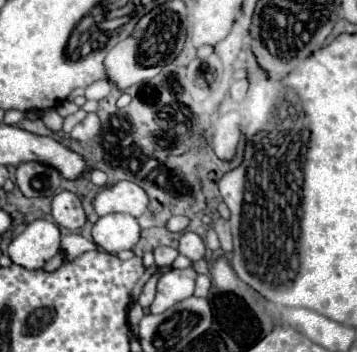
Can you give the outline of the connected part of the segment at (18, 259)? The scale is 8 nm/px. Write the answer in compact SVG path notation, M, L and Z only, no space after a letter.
M45 219L31 221L21 235L17 235L7 249L11 261L25 269L41 269L59 251L59 227Z

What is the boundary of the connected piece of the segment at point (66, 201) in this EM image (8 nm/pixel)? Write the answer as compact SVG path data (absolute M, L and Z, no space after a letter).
M61 191L53 197L51 215L53 215L57 225L61 225L65 229L71 229L71 231L81 229L87 221L81 199L71 191Z

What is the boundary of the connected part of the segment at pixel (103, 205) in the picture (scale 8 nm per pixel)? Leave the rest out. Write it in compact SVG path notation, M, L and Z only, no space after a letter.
M119 181L97 193L95 211L99 217L109 213L129 213L139 217L147 209L147 203L149 199L139 185L131 181Z

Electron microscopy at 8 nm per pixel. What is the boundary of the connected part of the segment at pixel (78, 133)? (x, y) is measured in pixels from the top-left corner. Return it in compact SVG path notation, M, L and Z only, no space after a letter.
M89 113L79 125L73 127L73 131L69 133L71 139L75 141L89 141L93 139L95 135L99 135L99 129L101 129L101 123L99 123L99 117L95 113Z

